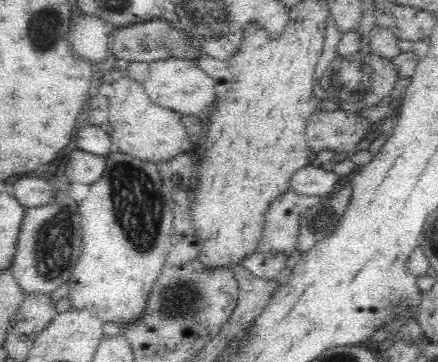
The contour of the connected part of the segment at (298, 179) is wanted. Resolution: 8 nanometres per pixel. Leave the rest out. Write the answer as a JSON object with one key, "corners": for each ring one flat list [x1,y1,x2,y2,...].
{"corners":[[308,164,299,169,290,179,290,189,299,194,327,197,334,191,338,176,329,167]]}

